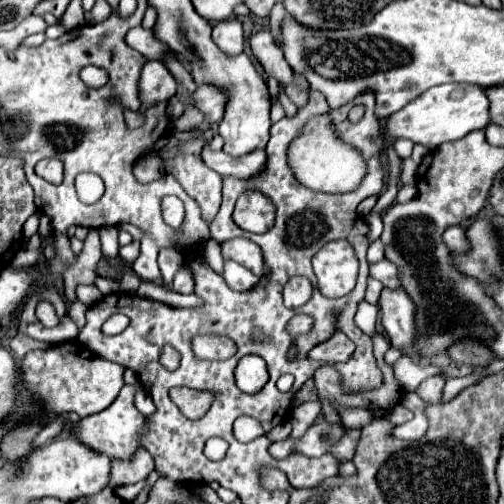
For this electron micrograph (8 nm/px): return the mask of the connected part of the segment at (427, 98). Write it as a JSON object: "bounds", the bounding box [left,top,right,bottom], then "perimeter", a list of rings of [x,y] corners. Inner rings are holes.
{"bounds":[383,83,489,151],"perimeter":[[[449,83],[431,87],[421,97],[409,101],[403,109],[399,109],[399,113],[387,117],[383,135],[391,143],[397,139],[409,139],[431,151],[437,149],[441,143],[457,141],[475,129],[485,129],[487,123],[489,123],[489,99],[485,97],[485,89],[469,83],[467,85]]]}

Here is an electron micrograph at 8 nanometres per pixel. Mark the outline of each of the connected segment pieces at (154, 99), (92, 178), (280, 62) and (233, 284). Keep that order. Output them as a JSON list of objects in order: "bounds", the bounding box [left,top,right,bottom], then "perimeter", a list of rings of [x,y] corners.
[{"bounds":[139,61,177,109],"perimeter":[[[147,61],[139,77],[141,109],[149,109],[155,103],[171,99],[176,93],[177,82],[161,61]]]},{"bounds":[75,173,103,205],"perimeter":[[[79,173],[79,177],[75,179],[75,187],[77,197],[87,205],[99,201],[99,197],[103,195],[103,181],[93,173]]]},{"bounds":[249,31,295,87],"perimeter":[[[257,31],[255,35],[251,35],[249,45],[251,45],[253,55],[259,59],[259,63],[263,65],[263,69],[269,77],[275,77],[285,87],[295,83],[293,71],[287,65],[283,51],[273,43],[273,37],[269,31]]]},{"bounds":[223,261,259,291],"perimeter":[[[225,261],[223,279],[233,291],[247,291],[259,281],[259,277],[255,277],[253,273],[249,273],[245,267],[241,267],[235,261]]]}]

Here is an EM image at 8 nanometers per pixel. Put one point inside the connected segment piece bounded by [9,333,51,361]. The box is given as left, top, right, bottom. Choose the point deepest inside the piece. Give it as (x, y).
(20, 344)

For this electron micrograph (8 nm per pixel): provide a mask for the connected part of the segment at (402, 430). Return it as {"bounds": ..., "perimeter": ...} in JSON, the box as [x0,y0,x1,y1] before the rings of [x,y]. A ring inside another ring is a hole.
{"bounds":[393,411,425,441],"perimeter":[[[419,411],[411,421],[403,423],[403,425],[397,425],[393,433],[395,433],[395,437],[399,437],[399,439],[419,441],[419,439],[425,435],[425,417],[423,417],[423,413]]]}

